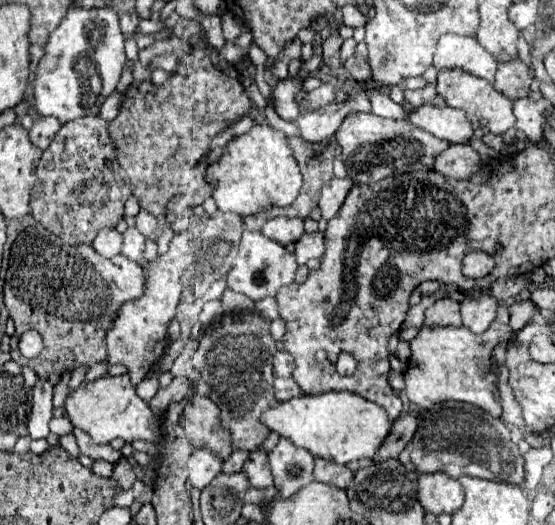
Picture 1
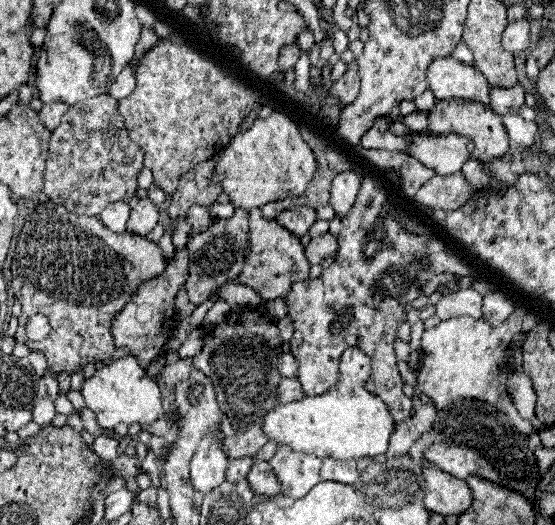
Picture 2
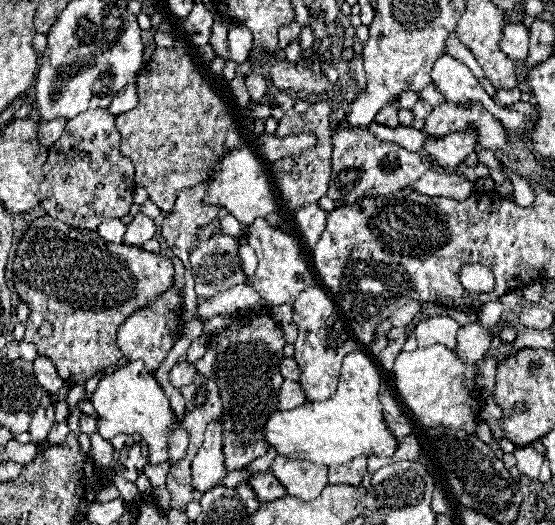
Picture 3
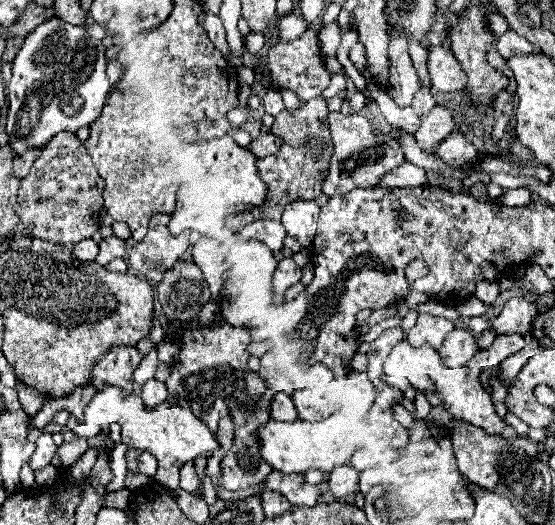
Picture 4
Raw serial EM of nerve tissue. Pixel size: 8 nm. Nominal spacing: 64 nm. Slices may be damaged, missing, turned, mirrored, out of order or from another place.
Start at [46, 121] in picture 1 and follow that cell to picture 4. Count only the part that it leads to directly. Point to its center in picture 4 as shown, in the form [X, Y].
[23, 164]

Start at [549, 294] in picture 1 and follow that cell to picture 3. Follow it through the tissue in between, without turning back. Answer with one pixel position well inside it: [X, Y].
[539, 319]

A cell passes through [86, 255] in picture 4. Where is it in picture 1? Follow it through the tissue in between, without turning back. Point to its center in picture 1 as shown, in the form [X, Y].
[108, 242]

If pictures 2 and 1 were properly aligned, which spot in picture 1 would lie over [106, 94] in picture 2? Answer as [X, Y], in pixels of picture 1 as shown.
[94, 121]

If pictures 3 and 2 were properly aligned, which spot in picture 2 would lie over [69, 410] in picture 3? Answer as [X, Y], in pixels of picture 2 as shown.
[68, 405]

